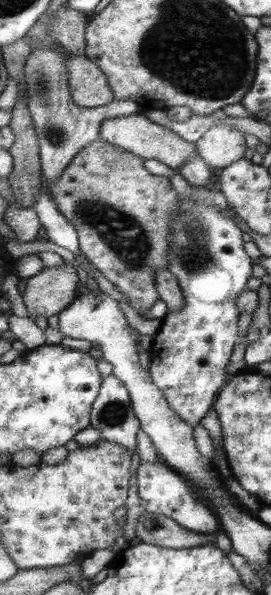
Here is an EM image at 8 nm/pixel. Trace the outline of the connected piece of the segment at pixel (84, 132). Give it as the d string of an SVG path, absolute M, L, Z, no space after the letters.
M29 43L29 55L25 59L22 75L27 95L26 109L30 113L38 141L41 175L43 182L49 184L66 169L83 146L100 138L98 131L105 119L127 117L139 112L137 105L131 101L113 101L99 108L79 107L75 104L68 87L64 57L57 49L35 47Z

